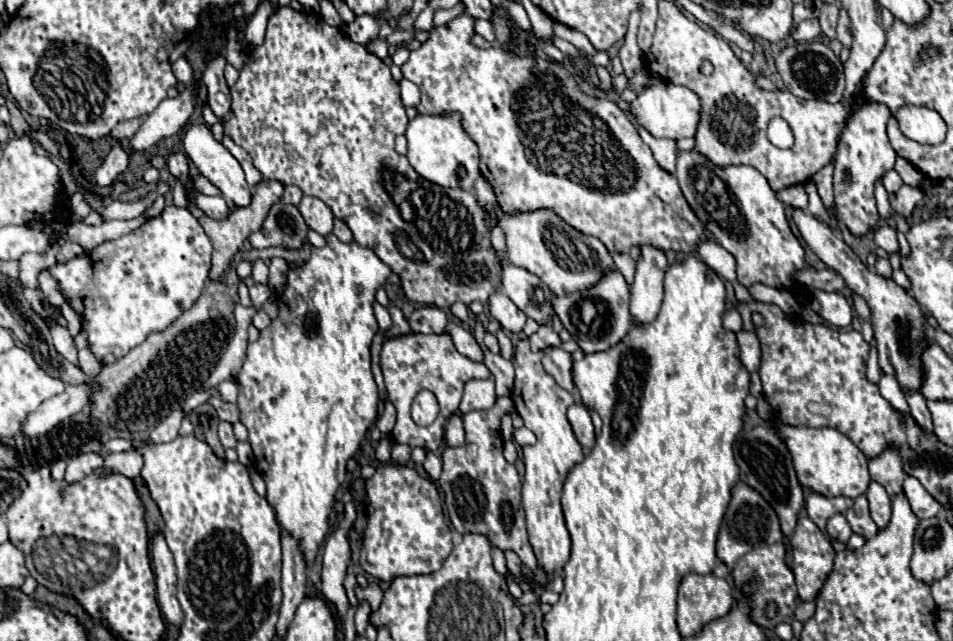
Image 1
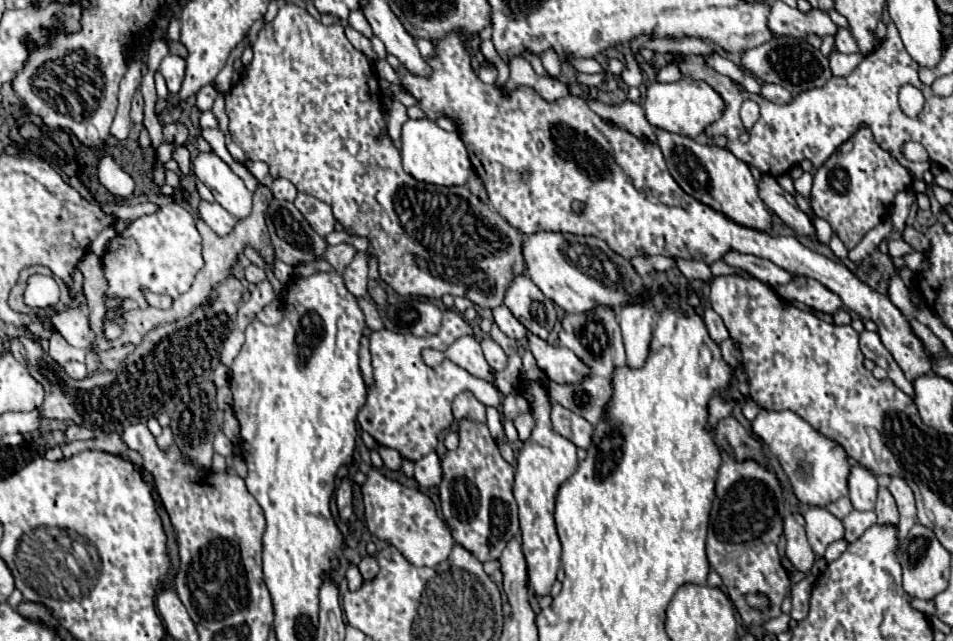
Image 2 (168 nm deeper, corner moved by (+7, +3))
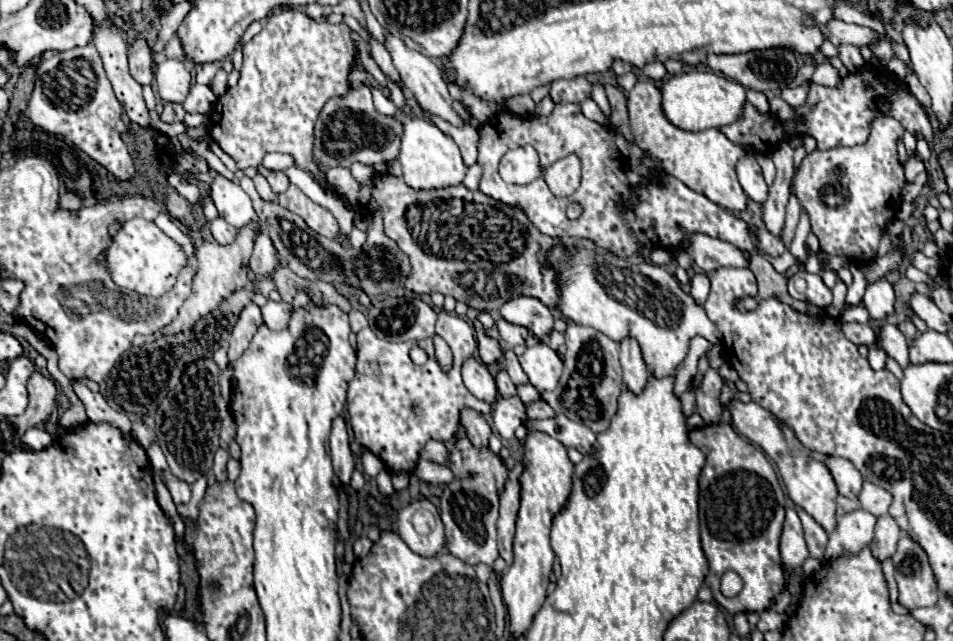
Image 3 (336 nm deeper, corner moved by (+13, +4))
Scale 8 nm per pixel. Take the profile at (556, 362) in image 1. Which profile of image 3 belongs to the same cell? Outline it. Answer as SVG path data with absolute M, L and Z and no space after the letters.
M511 298L501 306L499 312L507 322L527 326L535 336L547 336L553 330L553 314L537 298Z

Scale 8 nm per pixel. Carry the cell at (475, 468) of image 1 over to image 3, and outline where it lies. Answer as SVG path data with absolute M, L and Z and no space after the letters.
M459 438L449 454L449 468L455 472L457 480L443 488L441 496L441 520L445 524L445 546L447 550L475 566L479 562L493 564L499 556L497 552L497 512L499 512L499 490L503 488L509 470L503 460L495 456L489 448L475 448L469 438Z

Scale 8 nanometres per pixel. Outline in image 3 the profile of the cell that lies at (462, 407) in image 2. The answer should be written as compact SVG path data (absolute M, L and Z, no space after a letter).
M467 408L461 412L461 424L465 426L467 436L475 448L487 448L487 442L491 436L491 426L487 424L487 420L481 414Z

